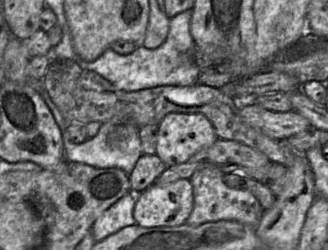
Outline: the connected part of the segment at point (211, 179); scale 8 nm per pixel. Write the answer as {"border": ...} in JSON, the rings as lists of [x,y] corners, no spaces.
{"border":[[[212,168],[198,169],[191,175],[189,181],[193,188],[193,209],[185,224],[198,226],[207,222],[227,220],[253,227],[258,225],[264,211],[259,201],[247,190],[227,186],[223,176],[222,171]]]}

